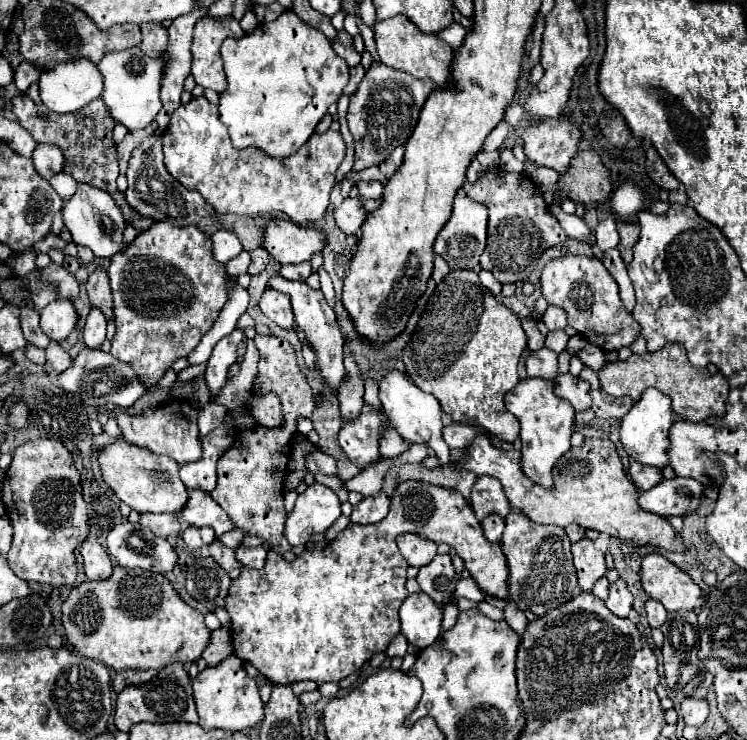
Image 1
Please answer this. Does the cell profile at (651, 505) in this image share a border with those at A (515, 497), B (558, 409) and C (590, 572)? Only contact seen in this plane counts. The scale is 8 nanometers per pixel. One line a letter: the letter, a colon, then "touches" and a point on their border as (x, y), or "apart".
A: touches (646, 509)
B: apart
C: apart

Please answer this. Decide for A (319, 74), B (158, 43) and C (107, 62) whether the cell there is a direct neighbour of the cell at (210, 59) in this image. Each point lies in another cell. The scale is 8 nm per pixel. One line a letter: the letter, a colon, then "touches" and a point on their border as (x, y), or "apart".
A: touches (222, 58)
B: apart
C: apart

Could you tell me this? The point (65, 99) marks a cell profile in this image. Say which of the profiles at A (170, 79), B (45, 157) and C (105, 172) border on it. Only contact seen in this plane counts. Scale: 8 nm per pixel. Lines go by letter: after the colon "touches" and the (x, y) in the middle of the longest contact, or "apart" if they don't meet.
A: apart
B: apart
C: touches (70, 111)

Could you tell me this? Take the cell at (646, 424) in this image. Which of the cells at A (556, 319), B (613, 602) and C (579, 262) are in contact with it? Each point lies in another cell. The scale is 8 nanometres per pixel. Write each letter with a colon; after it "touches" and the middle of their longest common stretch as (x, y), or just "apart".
A: apart
B: apart
C: apart

